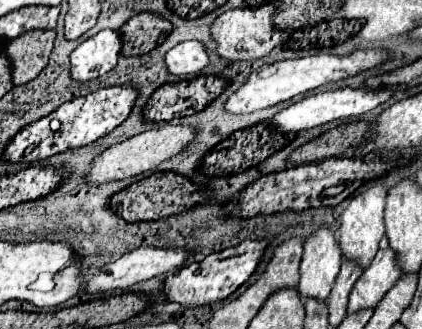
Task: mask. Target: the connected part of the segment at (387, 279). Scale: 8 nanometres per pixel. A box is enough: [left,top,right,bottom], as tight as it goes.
[347,249,399,313]

